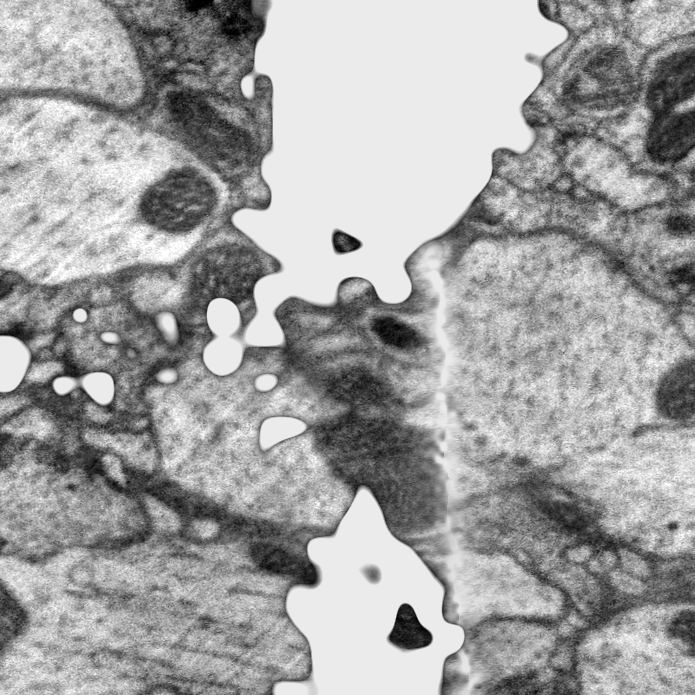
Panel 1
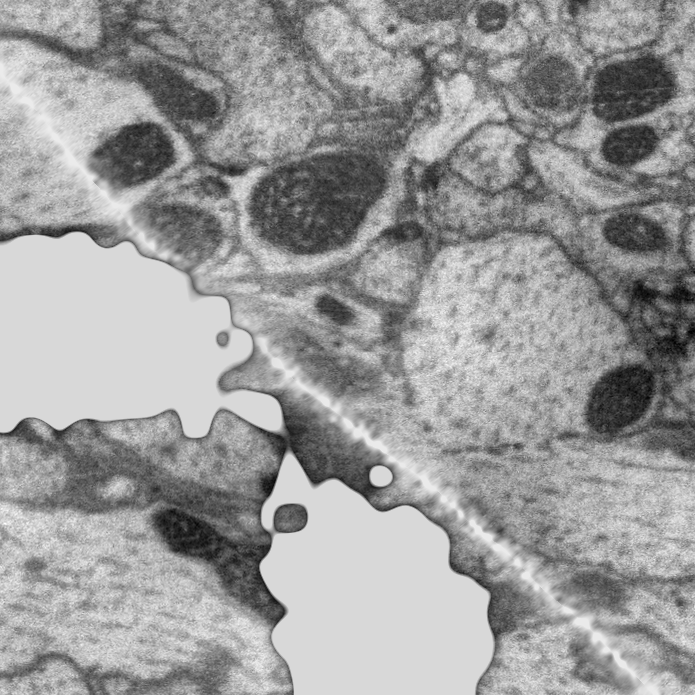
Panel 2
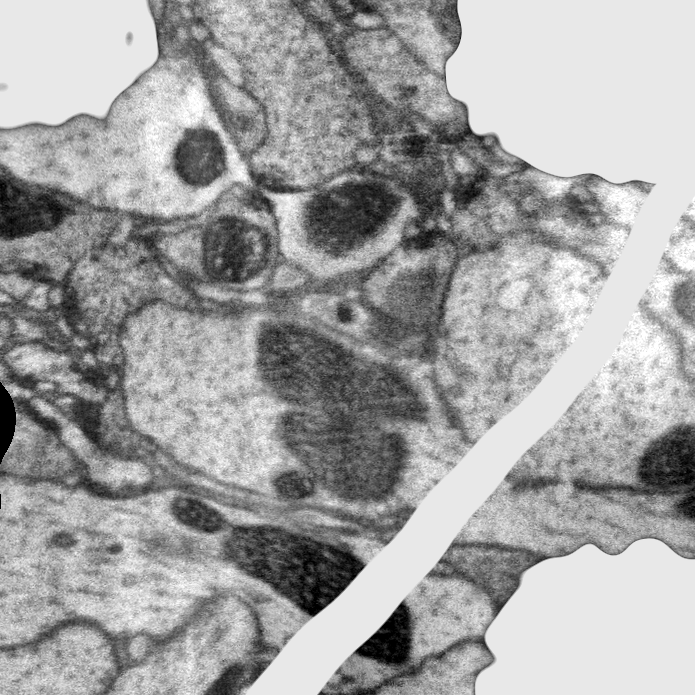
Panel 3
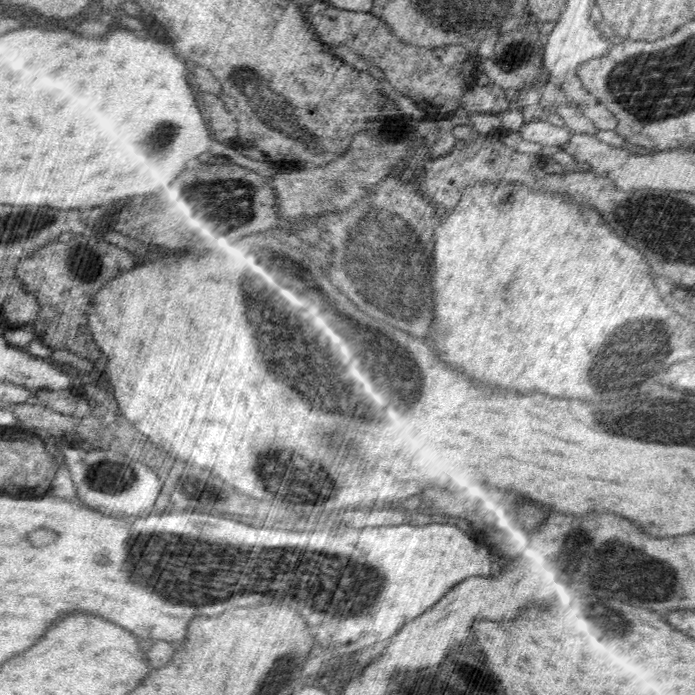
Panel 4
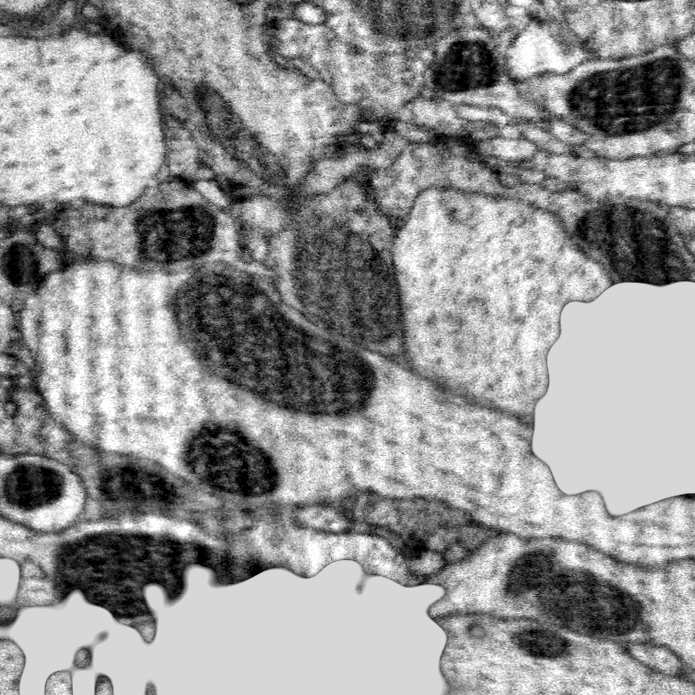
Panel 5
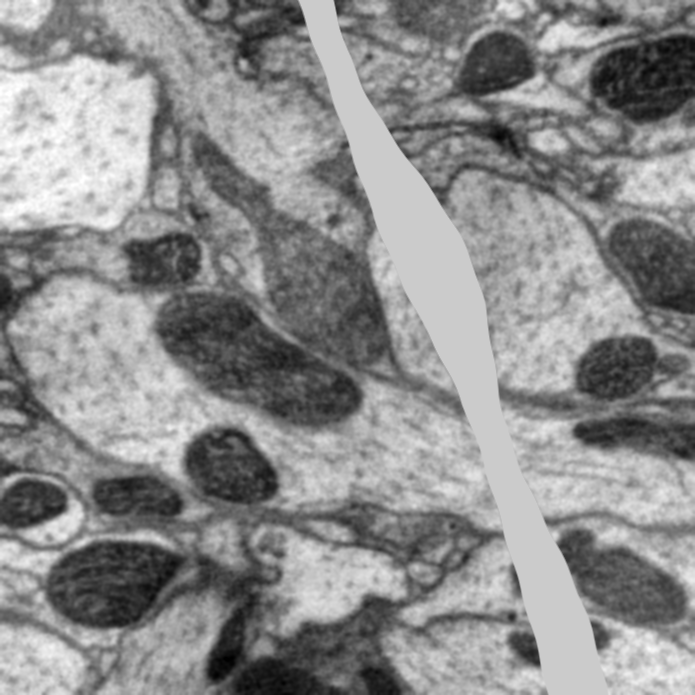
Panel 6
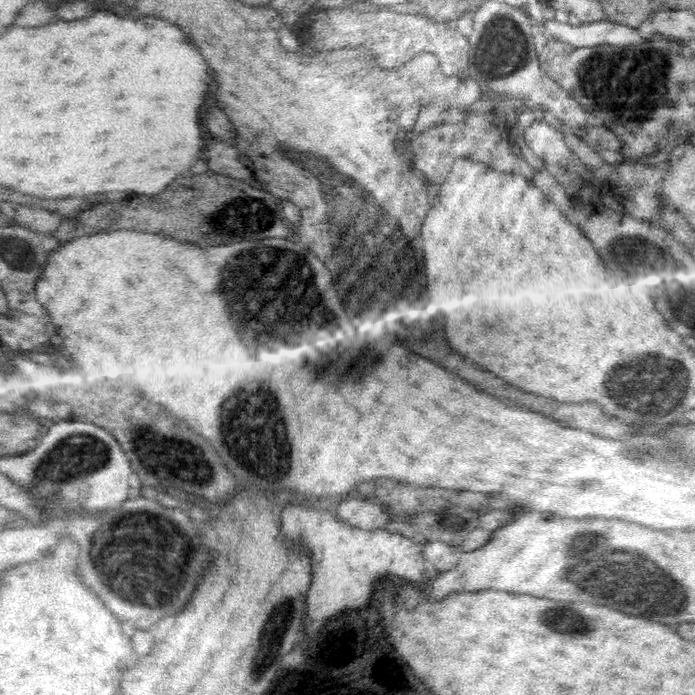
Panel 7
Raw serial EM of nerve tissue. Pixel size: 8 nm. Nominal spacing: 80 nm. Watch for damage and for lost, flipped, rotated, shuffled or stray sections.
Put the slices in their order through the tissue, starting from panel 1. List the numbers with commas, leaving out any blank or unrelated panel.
1, 2, 3, 4, 5, 6, 7

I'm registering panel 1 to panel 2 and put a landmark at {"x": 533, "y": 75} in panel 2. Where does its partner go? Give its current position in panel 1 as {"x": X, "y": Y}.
{"x": 578, "y": 72}

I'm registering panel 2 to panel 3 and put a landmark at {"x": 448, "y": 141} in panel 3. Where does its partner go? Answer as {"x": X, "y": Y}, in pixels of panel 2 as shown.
{"x": 403, "y": 115}

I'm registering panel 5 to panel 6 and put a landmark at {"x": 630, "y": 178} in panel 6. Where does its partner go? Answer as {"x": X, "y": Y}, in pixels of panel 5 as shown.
{"x": 608, "y": 172}

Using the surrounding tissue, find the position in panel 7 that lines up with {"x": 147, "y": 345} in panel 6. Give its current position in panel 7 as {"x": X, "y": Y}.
{"x": 200, "y": 305}

